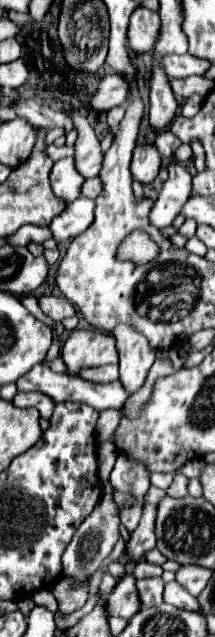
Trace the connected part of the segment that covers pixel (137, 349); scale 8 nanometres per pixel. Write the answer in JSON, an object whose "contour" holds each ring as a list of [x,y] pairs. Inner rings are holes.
{"contour":[[[120,324],[114,328],[118,358],[120,358],[120,382],[126,388],[128,396],[138,392],[144,386],[150,366],[154,364],[156,352],[150,348],[148,340],[138,334],[132,326]]]}

